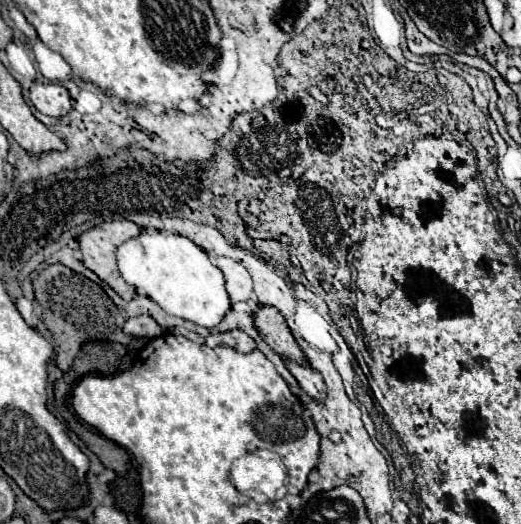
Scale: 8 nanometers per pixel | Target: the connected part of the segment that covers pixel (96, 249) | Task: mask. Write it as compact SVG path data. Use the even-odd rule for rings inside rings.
M111 221L85 231L79 237L79 247L83 253L83 265L91 269L99 279L103 279L115 293L119 293L125 301L131 301L137 293L135 287L125 283L117 265L115 251L121 243L131 237L137 237L141 229L133 221Z

